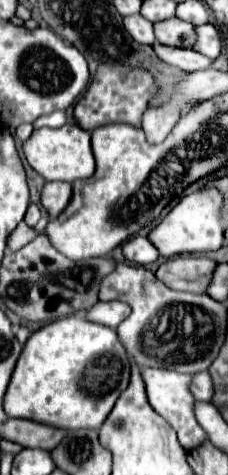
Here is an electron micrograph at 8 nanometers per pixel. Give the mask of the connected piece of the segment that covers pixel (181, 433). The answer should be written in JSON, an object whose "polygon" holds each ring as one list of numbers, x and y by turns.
{"polygon":[[142,369,142,377,146,383,146,395,150,405,154,407,156,413,160,413,178,433,178,441,186,451,192,451,200,445,204,445,208,441,206,431,200,427,200,423,196,421,194,415,194,405,196,399,192,397,190,391,190,383,192,383,192,375,186,373,176,373,176,371,168,371,168,369]]}

